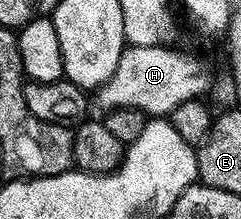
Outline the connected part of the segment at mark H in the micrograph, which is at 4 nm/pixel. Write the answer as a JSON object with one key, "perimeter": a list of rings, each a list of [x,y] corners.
{"perimeter":[[[127,46],[116,66],[114,76],[97,89],[102,110],[139,108],[150,118],[166,118],[189,100],[205,97],[210,88],[210,68],[194,56],[181,56],[174,46]]]}

